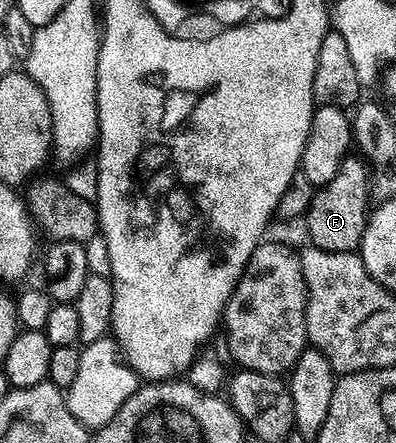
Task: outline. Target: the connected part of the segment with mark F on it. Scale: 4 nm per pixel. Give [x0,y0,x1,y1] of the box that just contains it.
[304,155,371,252]

